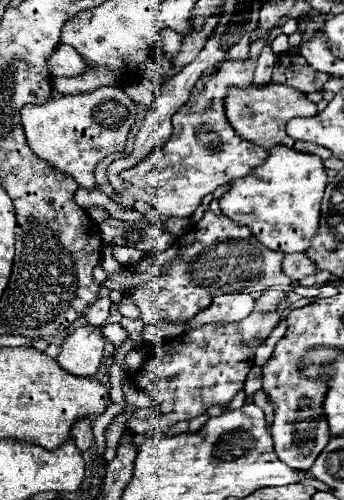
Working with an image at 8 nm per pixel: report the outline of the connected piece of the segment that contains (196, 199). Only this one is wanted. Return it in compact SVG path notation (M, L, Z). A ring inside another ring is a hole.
M225 60L217 68L217 74L203 86L201 92L193 90L185 106L173 116L173 134L161 148L155 148L145 160L137 166L121 172L125 180L125 188L113 194L115 204L121 208L133 208L137 200L157 208L161 220L171 216L191 216L201 200L215 192L219 186L229 184L231 180L245 178L253 168L261 166L267 158L267 152L257 144L247 142L237 136L233 126L225 116L225 96L227 90L235 84L245 84L249 88L253 84L255 72L253 60Z

